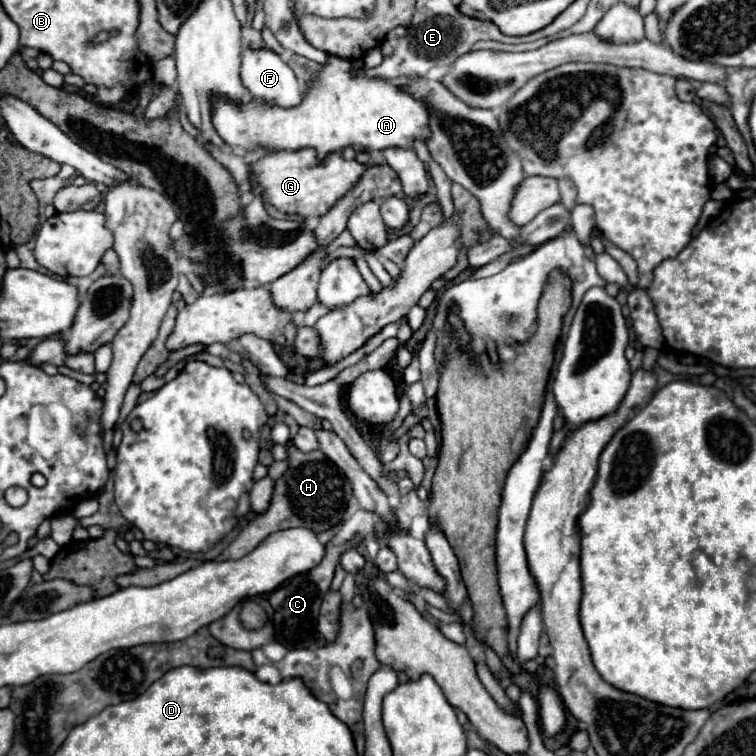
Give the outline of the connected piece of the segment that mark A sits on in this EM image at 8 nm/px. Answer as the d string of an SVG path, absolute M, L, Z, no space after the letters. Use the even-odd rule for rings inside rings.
M332 55L320 73L320 79L310 87L308 95L298 107L282 109L258 99L232 105L226 99L218 99L214 103L212 123L232 149L298 151L304 147L314 147L320 159L324 159L330 151L342 151L348 145L352 145L356 151L412 147L414 139L426 139L430 135L428 109L422 101L416 101L390 81L352 77L350 61Z

